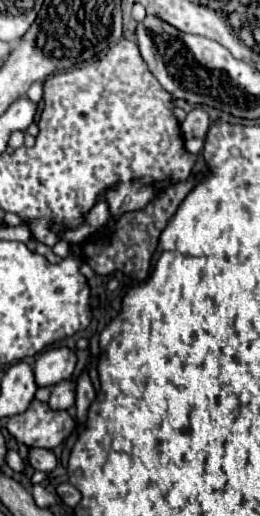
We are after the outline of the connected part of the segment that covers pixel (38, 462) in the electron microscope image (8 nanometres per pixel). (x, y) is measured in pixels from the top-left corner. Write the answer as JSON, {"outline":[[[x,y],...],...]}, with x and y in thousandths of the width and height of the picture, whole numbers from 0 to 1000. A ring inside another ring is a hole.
{"outline":[[[142,866],[112,870],[104,893],[112,893],[112,901],[135,913],[204,913],[212,901],[219,901],[219,890],[212,890],[204,874],[188,874],[188,870],[142,870]]]}

